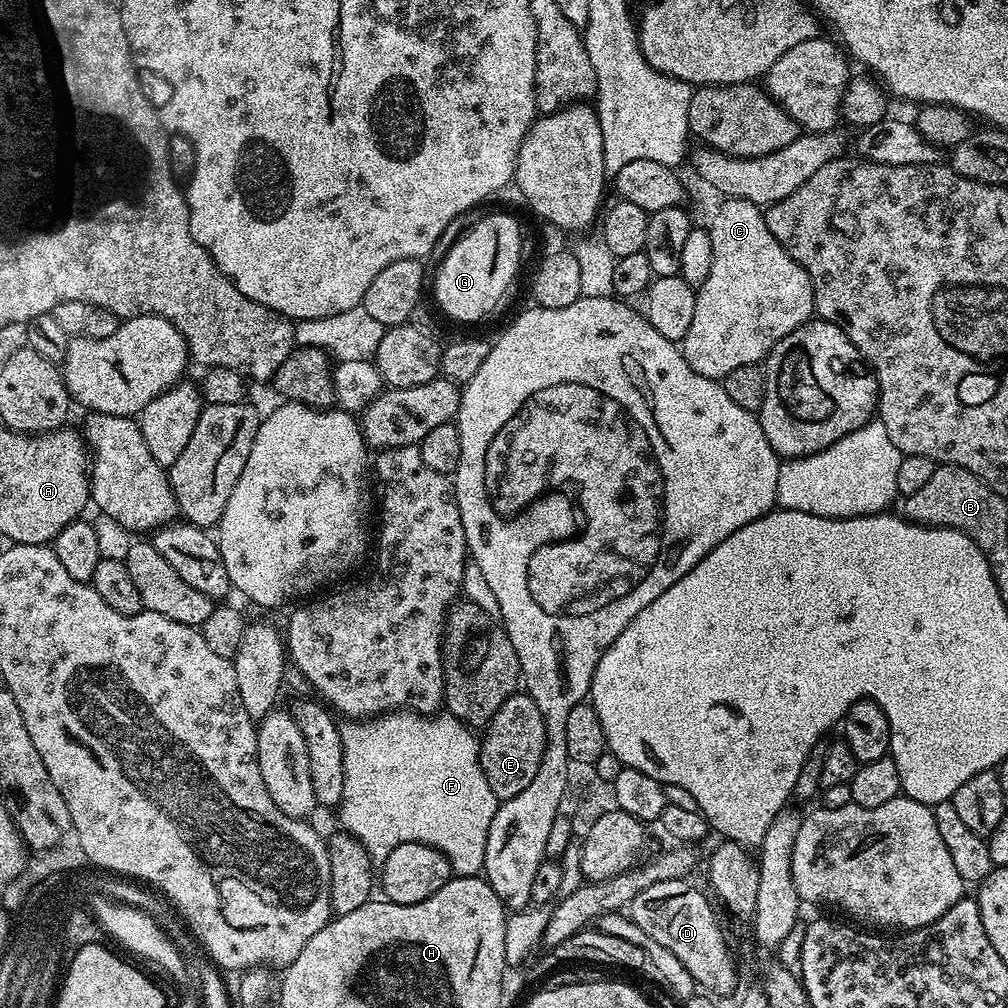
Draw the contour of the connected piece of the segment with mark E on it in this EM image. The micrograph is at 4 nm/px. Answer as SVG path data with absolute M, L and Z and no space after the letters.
M524 690L513 692L510 698L506 698L506 702L502 702L502 706L498 706L498 714L490 718L487 728L483 729L479 745L482 774L486 774L486 782L490 782L490 790L494 790L497 801L503 802L514 798L514 794L522 794L527 784L534 782L534 773L546 750L546 726L542 714L538 714L538 706L534 706L534 698L530 698Z

